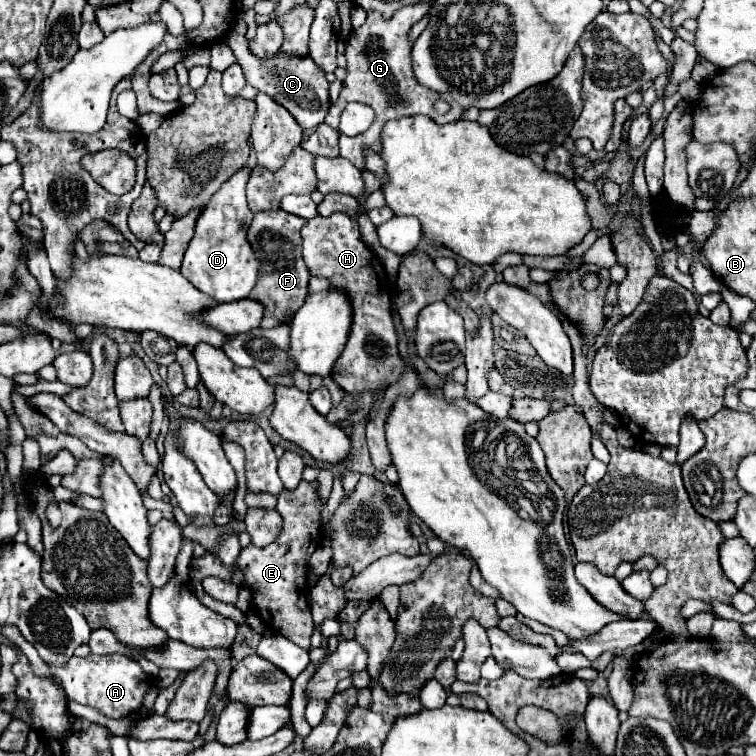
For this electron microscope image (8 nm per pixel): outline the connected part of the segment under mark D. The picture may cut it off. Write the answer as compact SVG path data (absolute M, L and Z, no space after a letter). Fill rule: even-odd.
M242 168L238 174L228 178L218 194L208 202L204 212L196 222L196 234L188 244L180 272L204 294L212 296L218 302L234 302L248 298L256 286L258 272L262 268L254 250L246 240L248 226L252 222L252 212L246 204L246 182L248 170Z

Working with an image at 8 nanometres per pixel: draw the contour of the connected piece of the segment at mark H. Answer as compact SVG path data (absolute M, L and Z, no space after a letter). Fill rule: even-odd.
M332 214L328 218L314 216L302 228L304 262L310 274L324 276L332 288L344 288L354 308L352 332L346 348L332 368L334 382L348 394L372 392L398 382L406 370L406 362L396 348L396 330L390 312L388 276L376 254L362 242L358 222L346 214Z

